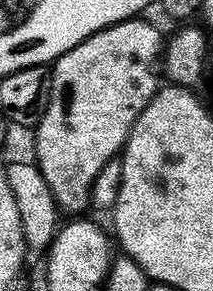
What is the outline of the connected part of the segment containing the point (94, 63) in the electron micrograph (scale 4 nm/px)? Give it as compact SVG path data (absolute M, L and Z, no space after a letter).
M131 19L128 21L117 21L114 25L110 25L107 29L101 29L98 33L93 33L88 39L84 39L76 47L72 47L66 53L61 53L57 61L52 65L52 87L50 88L50 98L48 99L48 107L44 111L44 115L40 119L40 123L33 130L34 133L34 153L36 156L36 164L40 172L44 175L44 180L51 188L52 195L55 197L55 203L63 214L82 215L85 209L91 208L90 192L92 191L92 183L96 183L96 175L100 175L100 167L104 167L104 163L108 163L114 157L119 156L126 147L126 140L130 138L132 127L136 123L136 119L144 111L144 107L148 107L148 103L154 98L154 94L160 88L160 80L158 81L158 73L160 77L160 58L164 53L164 36L150 21L138 21L142 19Z

